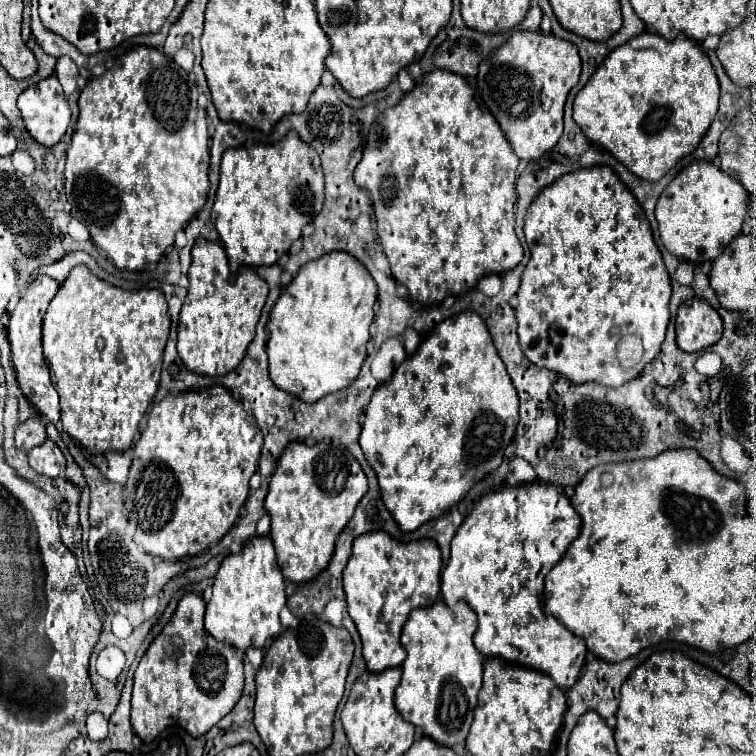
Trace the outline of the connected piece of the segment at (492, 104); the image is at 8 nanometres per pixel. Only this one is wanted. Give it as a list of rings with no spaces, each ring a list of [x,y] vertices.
[[[515,31],[507,43],[503,43],[497,51],[493,51],[491,55],[487,55],[487,59],[481,61],[477,91],[485,101],[487,109],[499,121],[517,157],[531,161],[539,159],[545,151],[555,147],[555,143],[563,135],[563,105],[569,91],[577,85],[579,75],[581,75],[579,49],[571,41],[559,39],[555,35],[543,35],[541,31]]]

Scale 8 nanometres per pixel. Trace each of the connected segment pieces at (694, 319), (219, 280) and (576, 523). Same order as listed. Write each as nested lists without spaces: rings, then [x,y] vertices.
[[[695,297],[679,305],[675,333],[677,345],[687,353],[695,353],[721,339],[723,321],[707,301]]]
[[[197,239],[193,249],[191,249],[191,269],[189,269],[189,293],[185,299],[185,305],[181,309],[181,319],[179,319],[179,341],[177,341],[177,353],[185,361],[187,369],[199,375],[225,375],[233,371],[241,359],[245,357],[247,345],[255,337],[255,325],[261,317],[263,305],[267,301],[269,285],[257,275],[253,267],[239,267],[231,269],[227,261],[225,247],[221,243],[213,243],[207,239]]]
[[[525,483],[519,487],[491,487],[487,489],[451,541],[451,557],[441,573],[441,593],[447,605],[467,601],[479,617],[475,631],[475,647],[485,657],[503,657],[509,663],[519,663],[551,675],[561,689],[571,689],[579,679],[585,663],[587,647],[583,639],[567,631],[555,617],[545,617],[543,607],[543,581],[545,575],[563,557],[567,547],[577,539],[581,519],[565,493],[551,483]]]

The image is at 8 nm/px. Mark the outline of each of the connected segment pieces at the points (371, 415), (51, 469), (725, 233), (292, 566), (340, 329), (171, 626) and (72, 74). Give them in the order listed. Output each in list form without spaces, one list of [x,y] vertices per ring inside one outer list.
[[[463,311],[439,323],[419,349],[395,369],[393,377],[375,389],[365,409],[359,445],[377,473],[385,507],[403,531],[415,531],[419,525],[449,511],[473,483],[501,465],[519,423],[517,407],[517,391],[495,351],[487,325],[473,311]]]
[[[47,439],[43,445],[37,445],[29,451],[29,465],[45,477],[59,477],[65,471],[65,457],[57,443]]]
[[[693,161],[661,193],[655,215],[661,241],[669,253],[683,261],[713,261],[727,243],[741,233],[741,223],[749,207],[749,195],[743,183],[725,175],[711,161]]]
[[[319,441],[313,445],[307,443],[289,443],[279,459],[279,467],[271,477],[269,491],[265,497],[265,509],[271,515],[271,539],[277,551],[277,563],[287,581],[303,583],[311,581],[319,571],[323,571],[333,555],[335,539],[351,521],[355,507],[367,493],[367,477],[359,467],[357,459],[341,445],[329,441]]]
[[[333,251],[315,261],[305,263],[271,309],[269,339],[267,339],[271,381],[279,389],[307,403],[315,403],[319,397],[325,397],[327,393],[335,393],[351,385],[359,375],[359,369],[367,357],[365,345],[371,337],[369,325],[375,317],[373,315],[375,301],[377,301],[377,285],[369,275],[369,271],[363,267],[363,263],[359,263],[351,253]]]
[[[187,593],[179,601],[173,617],[163,627],[163,631],[153,639],[149,649],[139,661],[135,671],[135,685],[133,685],[133,699],[131,699],[131,723],[135,733],[145,741],[151,743],[165,727],[179,725],[187,729],[193,737],[205,735],[213,725],[217,725],[239,701],[243,691],[243,657],[235,647],[219,643],[213,635],[207,635],[203,627],[205,615],[205,601],[201,595]]]
[[[67,55],[59,57],[57,67],[55,67],[55,77],[59,79],[65,95],[71,95],[77,89],[79,71],[77,71],[77,65],[71,61],[71,57],[67,57]]]

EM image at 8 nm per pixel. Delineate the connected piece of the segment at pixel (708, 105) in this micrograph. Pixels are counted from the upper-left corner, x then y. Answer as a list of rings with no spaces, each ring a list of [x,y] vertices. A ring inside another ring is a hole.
[[[645,31],[643,35],[637,35],[635,39],[629,39],[623,47],[617,47],[615,51],[611,51],[611,55],[607,55],[607,59],[599,65],[599,71],[595,71],[595,75],[591,75],[591,79],[587,81],[587,85],[577,93],[575,103],[573,103],[573,119],[575,123],[581,127],[581,131],[593,141],[603,145],[607,151],[611,151],[633,175],[645,179],[645,181],[657,181],[661,179],[683,155],[689,155],[697,149],[699,141],[703,139],[707,127],[711,125],[715,113],[717,113],[717,101],[719,101],[719,83],[717,83],[717,75],[713,71],[713,65],[707,57],[707,53],[703,51],[701,43],[703,41],[691,41],[687,39],[687,35],[679,35],[679,39],[663,39],[659,33],[653,31]]]

